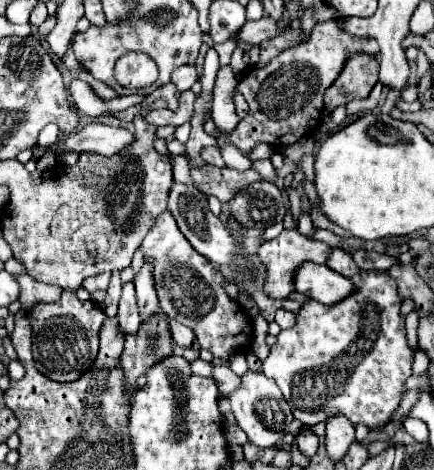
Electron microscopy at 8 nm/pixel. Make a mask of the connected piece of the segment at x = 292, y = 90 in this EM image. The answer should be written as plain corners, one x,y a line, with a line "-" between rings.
332,19
316,23
308,43
282,51
262,67
254,65
254,69
250,69
236,87
236,91
244,95
250,111
232,133
222,133
216,137
218,145
236,145
242,155
248,157
260,143
280,147
310,135
322,121
322,95
342,71
350,51
378,55
378,43
370,37
354,37
344,33
338,21

